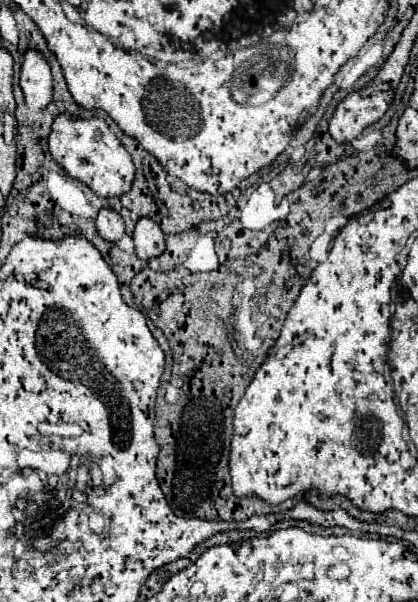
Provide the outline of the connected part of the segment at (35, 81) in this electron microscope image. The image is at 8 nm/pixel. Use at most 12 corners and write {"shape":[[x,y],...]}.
{"shape":[[37,49],[25,51],[21,89],[29,111],[53,101],[51,67]]}

